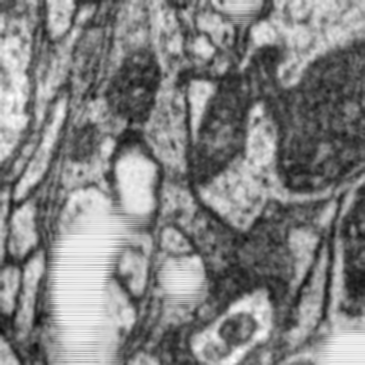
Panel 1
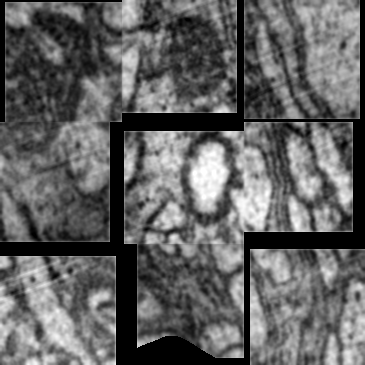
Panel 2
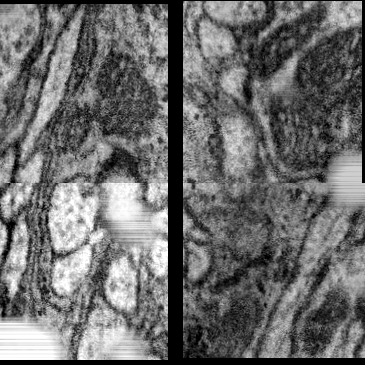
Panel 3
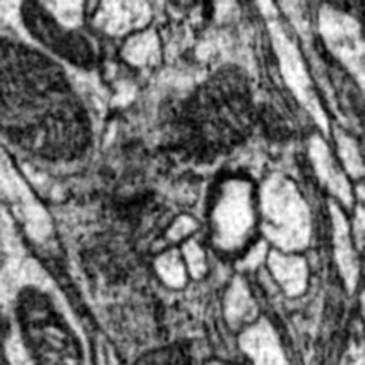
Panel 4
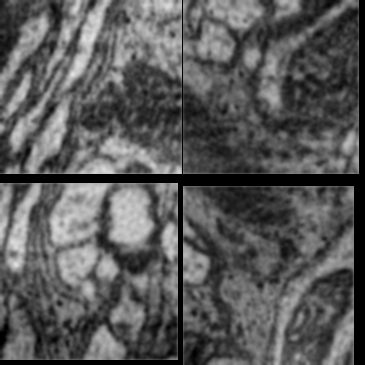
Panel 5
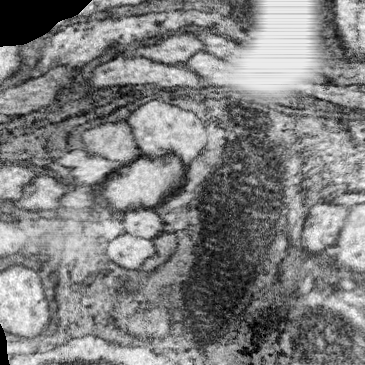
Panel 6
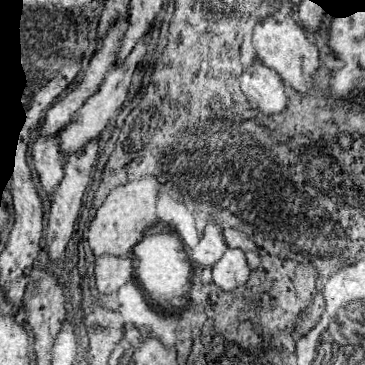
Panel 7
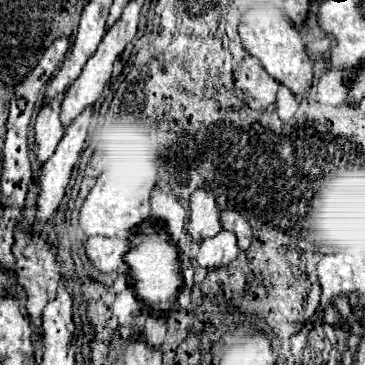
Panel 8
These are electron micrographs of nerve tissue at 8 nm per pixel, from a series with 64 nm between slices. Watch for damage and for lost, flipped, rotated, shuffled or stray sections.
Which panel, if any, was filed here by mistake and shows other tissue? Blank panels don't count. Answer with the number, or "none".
none

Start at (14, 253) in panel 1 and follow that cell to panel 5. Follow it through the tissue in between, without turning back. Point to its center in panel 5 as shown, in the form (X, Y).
(48, 142)

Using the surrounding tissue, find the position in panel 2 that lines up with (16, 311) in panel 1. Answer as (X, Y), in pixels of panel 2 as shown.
(341, 276)

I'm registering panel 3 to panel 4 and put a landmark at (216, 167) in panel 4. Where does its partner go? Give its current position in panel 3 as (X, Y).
(137, 166)

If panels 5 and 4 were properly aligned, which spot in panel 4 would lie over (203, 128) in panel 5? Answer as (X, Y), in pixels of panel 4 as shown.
(157, 145)

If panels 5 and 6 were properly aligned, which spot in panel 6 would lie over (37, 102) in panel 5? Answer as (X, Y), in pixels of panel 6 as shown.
(232, 50)

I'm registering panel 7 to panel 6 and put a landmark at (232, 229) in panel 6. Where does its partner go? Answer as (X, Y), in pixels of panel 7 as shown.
(226, 177)

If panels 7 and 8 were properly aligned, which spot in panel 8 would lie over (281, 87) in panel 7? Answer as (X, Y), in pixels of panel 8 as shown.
(268, 73)

